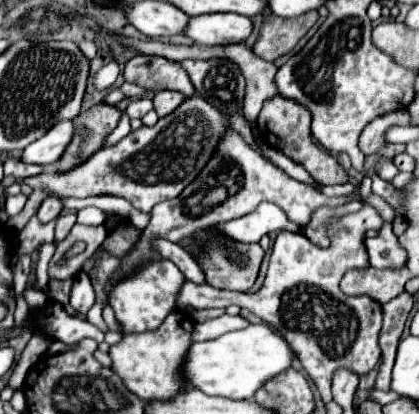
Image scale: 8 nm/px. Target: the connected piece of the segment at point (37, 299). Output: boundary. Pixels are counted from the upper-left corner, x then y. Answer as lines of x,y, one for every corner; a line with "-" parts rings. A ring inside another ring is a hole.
34,289
25,290
23,296
29,307
35,310
42,309
48,299
44,291
36,291

